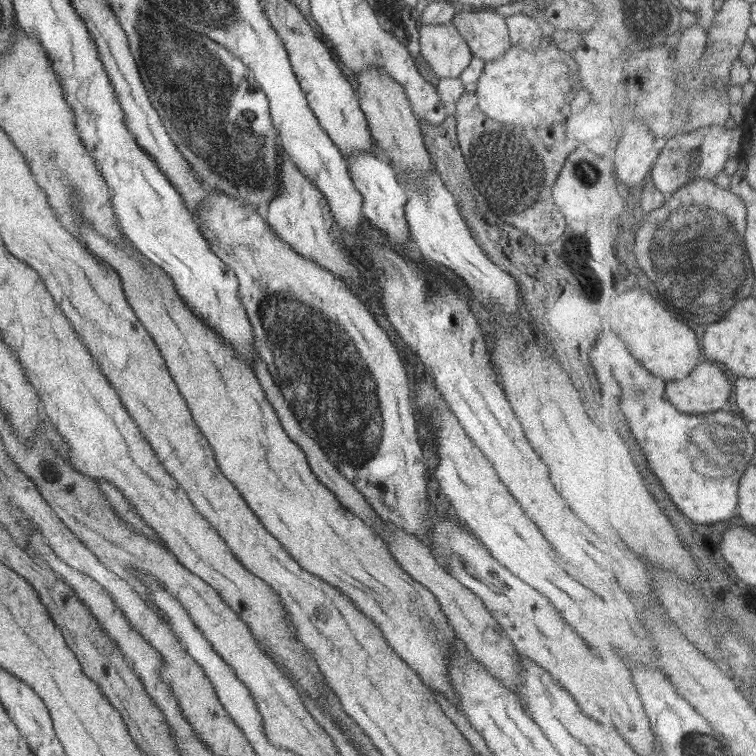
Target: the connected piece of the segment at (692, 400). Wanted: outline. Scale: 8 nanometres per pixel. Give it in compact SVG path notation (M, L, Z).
M704 364L704 368L696 368L688 380L670 382L668 392L680 410L699 414L726 409L734 386L720 366Z

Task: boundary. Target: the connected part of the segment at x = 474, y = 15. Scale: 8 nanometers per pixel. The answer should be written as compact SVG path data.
M492 8L456 12L452 23L464 37L472 56L485 63L513 49L506 18Z

